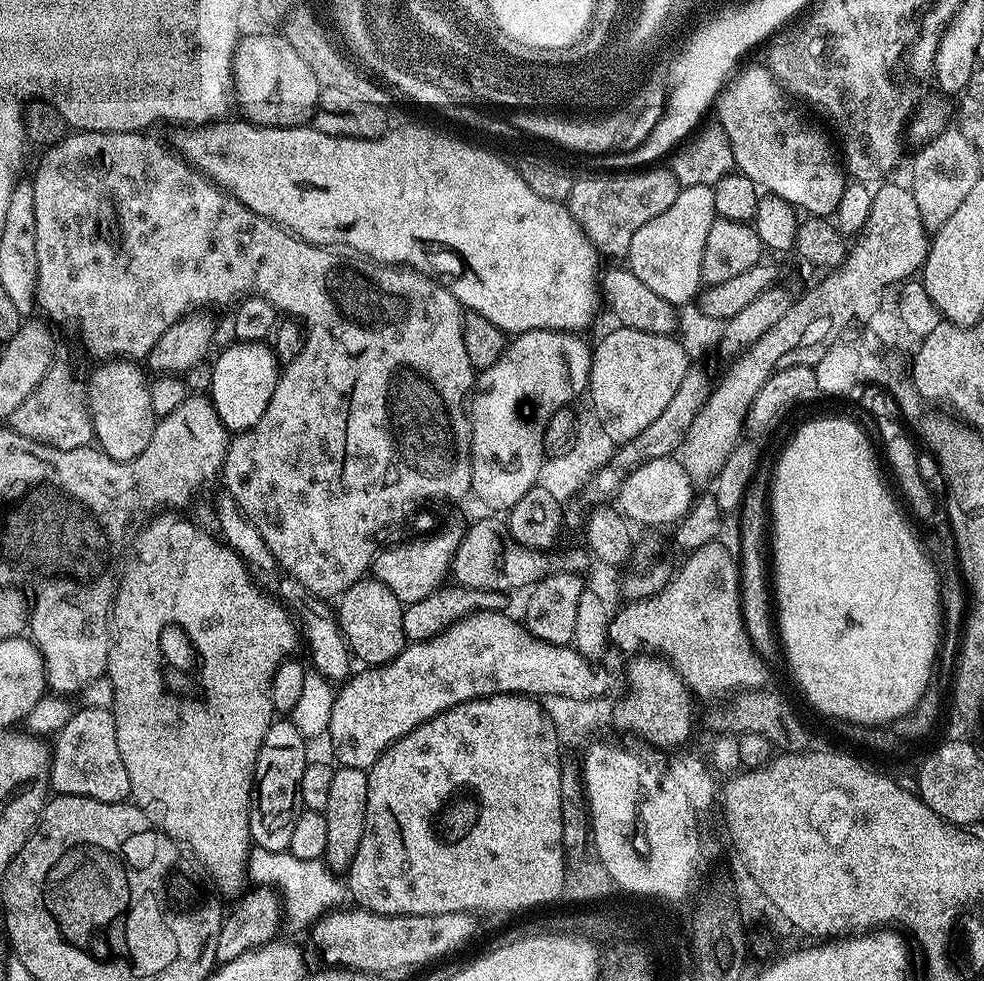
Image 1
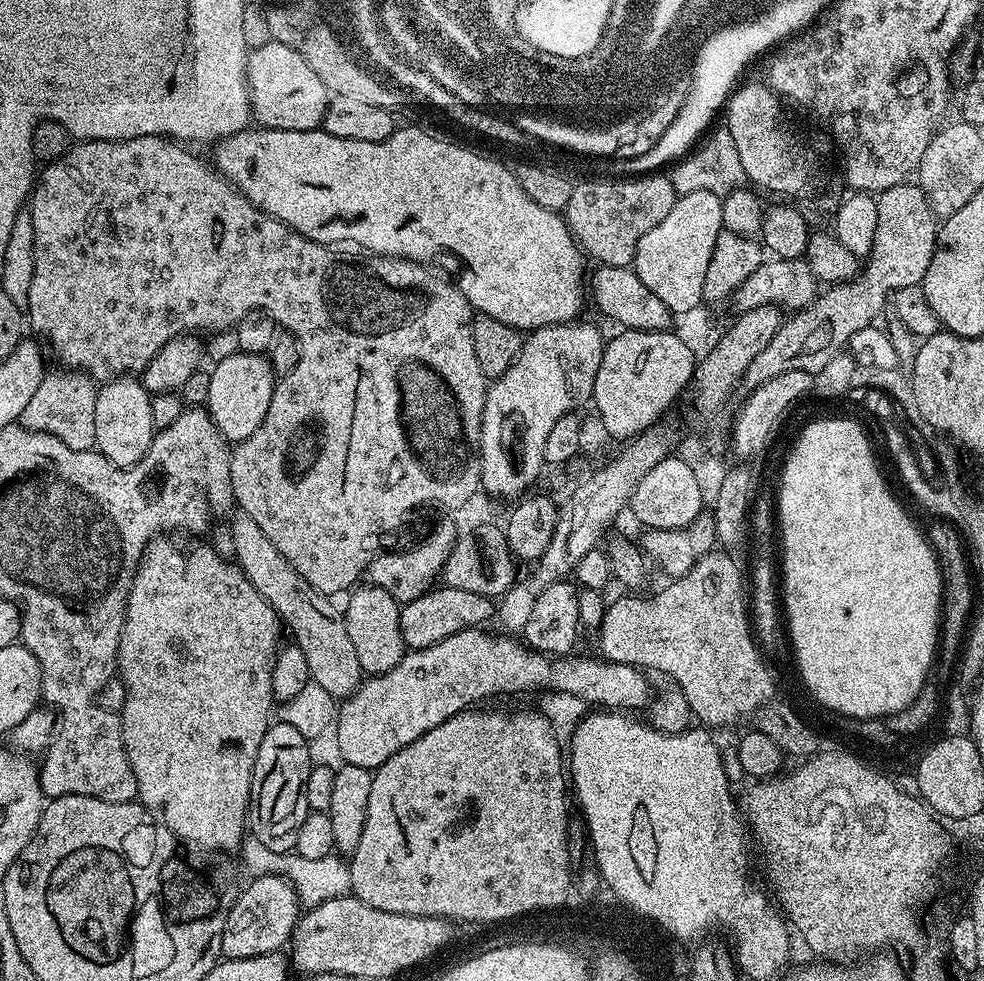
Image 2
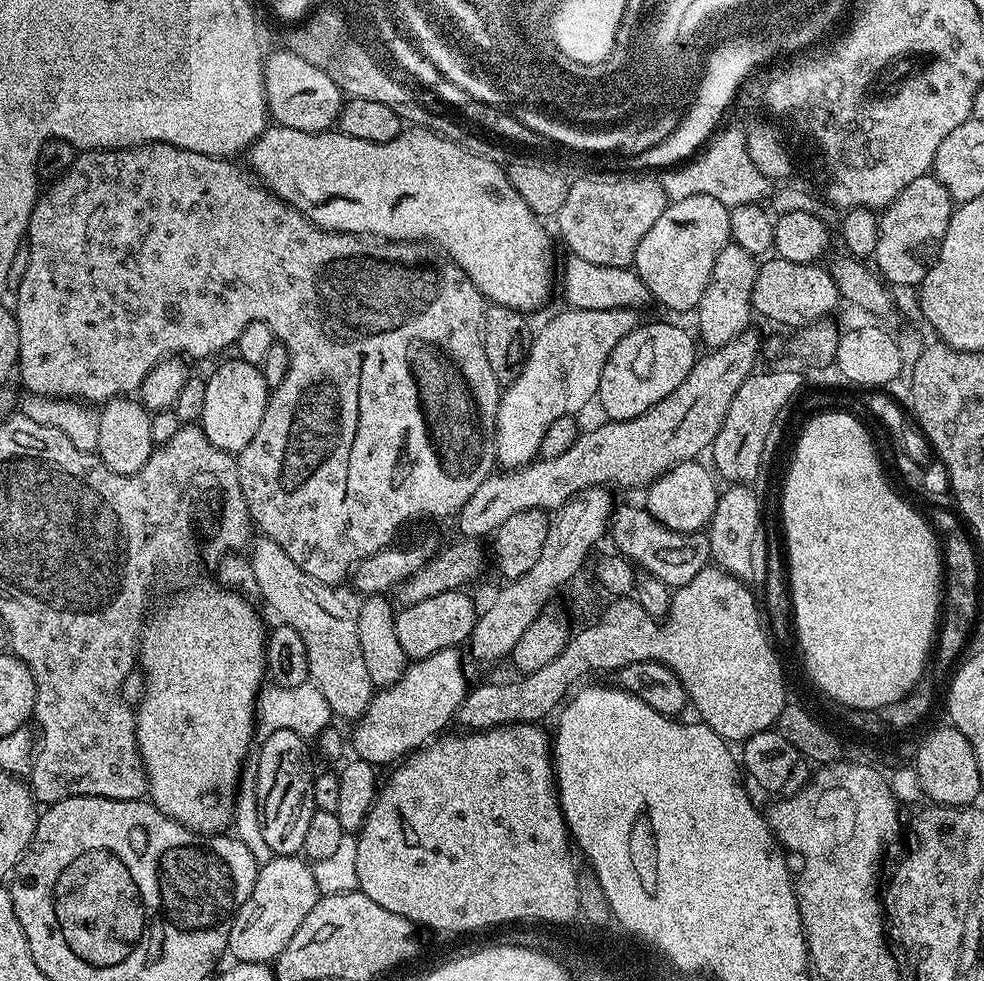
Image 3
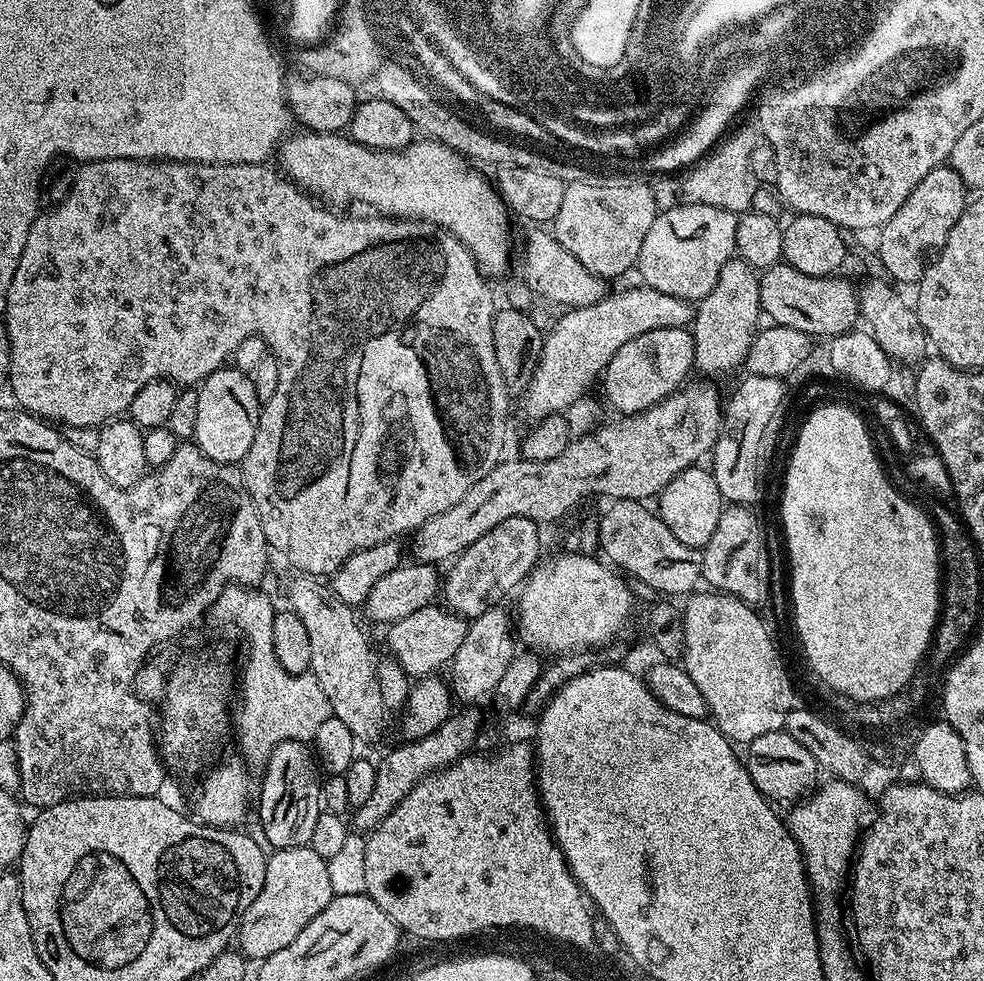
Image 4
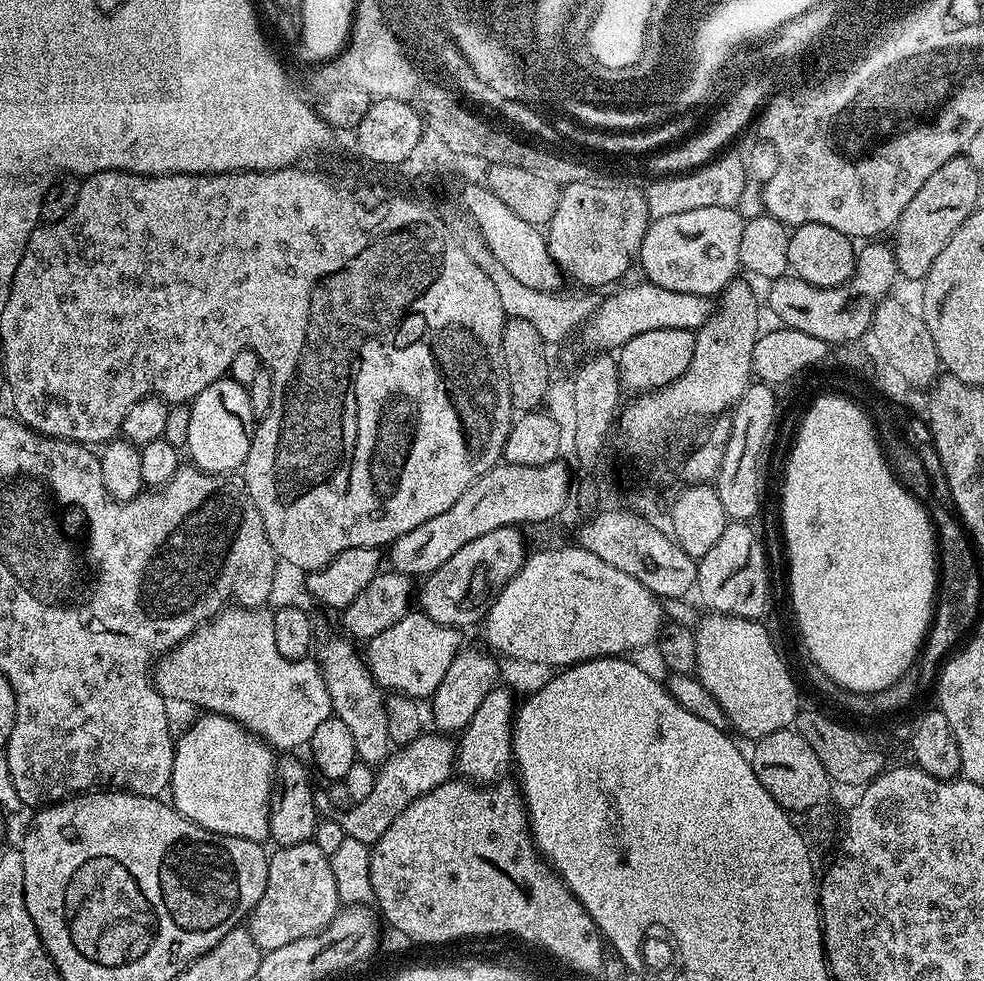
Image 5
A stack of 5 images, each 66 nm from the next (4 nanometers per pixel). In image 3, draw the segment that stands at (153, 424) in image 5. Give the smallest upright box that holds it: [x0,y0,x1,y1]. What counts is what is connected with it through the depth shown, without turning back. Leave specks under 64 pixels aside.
[96,358,190,476]

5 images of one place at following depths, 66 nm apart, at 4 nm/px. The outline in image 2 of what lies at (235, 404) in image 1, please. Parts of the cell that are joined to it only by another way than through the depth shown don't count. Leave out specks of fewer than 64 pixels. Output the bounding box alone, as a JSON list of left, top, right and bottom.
[206,350,277,442]

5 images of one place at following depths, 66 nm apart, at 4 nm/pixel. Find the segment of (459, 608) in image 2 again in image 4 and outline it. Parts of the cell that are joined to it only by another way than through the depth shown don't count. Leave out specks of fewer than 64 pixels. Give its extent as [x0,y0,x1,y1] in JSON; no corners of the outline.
[387,603,469,678]

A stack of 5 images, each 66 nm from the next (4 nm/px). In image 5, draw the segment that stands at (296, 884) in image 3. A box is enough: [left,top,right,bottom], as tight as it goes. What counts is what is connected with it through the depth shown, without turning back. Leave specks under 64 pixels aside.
[246,840,340,953]

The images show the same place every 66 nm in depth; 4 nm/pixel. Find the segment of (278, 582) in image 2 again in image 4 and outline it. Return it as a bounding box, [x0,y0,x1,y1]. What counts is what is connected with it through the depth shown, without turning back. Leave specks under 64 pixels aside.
[288,578,386,742]

